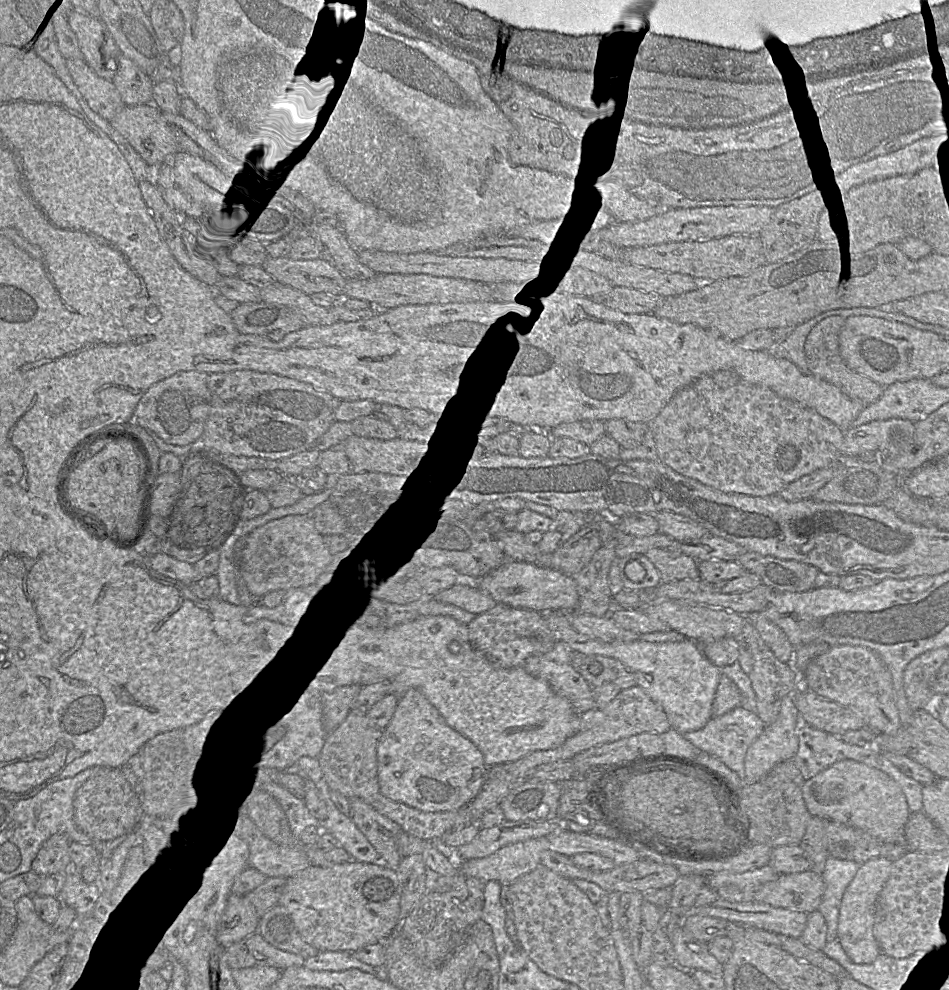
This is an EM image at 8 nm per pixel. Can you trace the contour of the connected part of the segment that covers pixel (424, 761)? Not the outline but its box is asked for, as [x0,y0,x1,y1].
[376,689,488,813]

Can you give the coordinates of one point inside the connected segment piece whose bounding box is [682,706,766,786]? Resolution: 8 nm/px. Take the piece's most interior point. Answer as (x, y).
(727, 737)

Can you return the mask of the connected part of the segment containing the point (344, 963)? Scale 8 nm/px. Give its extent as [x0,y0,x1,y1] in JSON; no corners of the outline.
[304,952,371,974]

